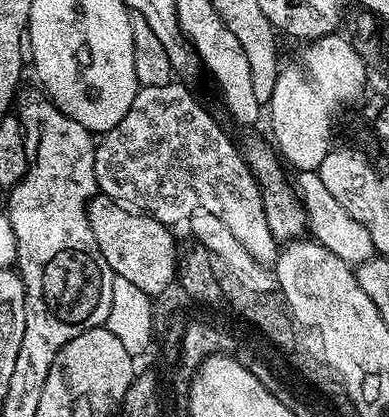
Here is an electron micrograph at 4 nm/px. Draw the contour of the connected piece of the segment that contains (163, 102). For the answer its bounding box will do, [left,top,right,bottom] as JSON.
[95,82,280,265]

